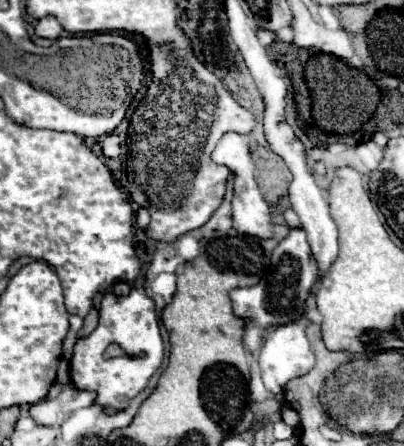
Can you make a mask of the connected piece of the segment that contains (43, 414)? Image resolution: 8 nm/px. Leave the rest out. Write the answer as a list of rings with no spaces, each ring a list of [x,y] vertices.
[[[72,384],[62,386],[60,394],[54,400],[40,400],[38,404],[30,406],[30,416],[44,426],[60,426],[64,418],[70,416],[70,412],[92,406],[96,400],[96,392],[78,390]]]

